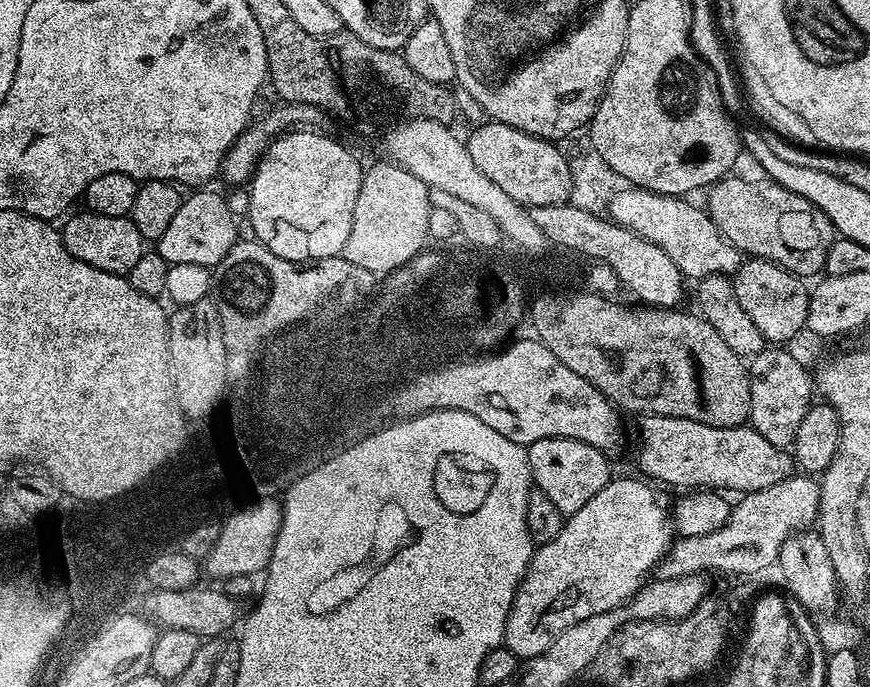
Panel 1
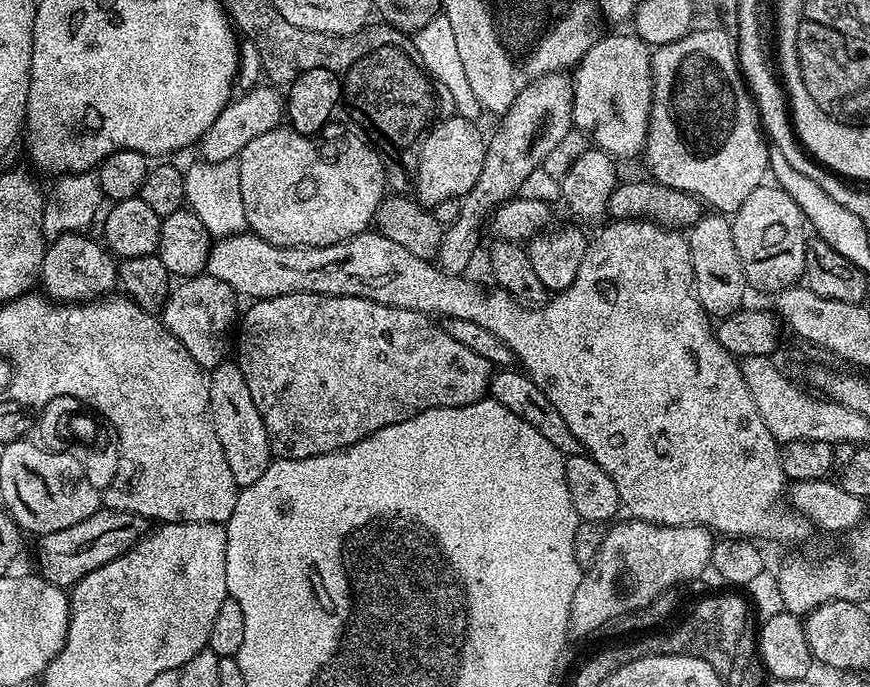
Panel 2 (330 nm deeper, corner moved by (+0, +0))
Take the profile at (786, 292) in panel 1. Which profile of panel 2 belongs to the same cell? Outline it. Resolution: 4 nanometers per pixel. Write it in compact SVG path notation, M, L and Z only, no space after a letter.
M772 182L761 184L754 194L750 194L750 198L746 198L746 202L742 202L731 222L734 250L738 250L744 277L753 289L772 294L801 283L806 262L806 221L797 202L786 190Z

